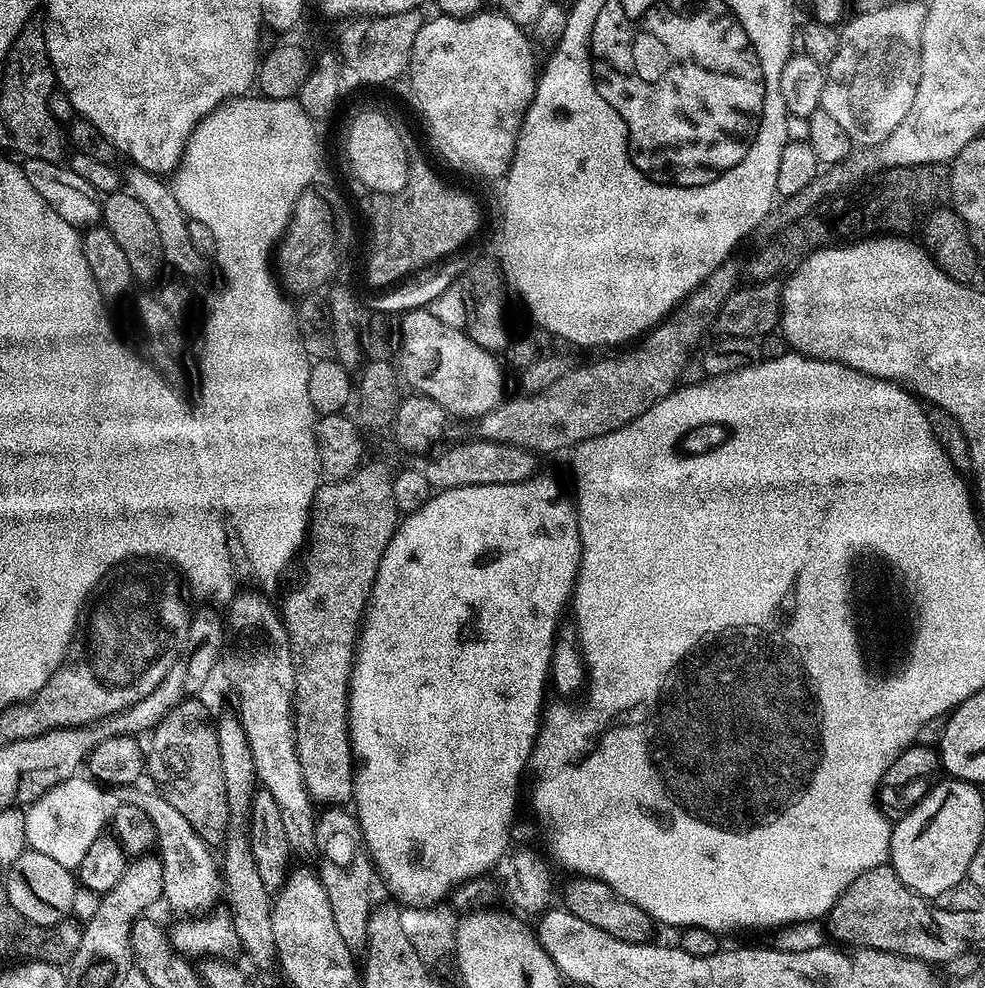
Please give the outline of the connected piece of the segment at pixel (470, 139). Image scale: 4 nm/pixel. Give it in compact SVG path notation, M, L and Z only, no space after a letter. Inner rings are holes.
M481 10L475 16L469 16L466 20L459 20L453 16L436 14L433 20L425 19L418 30L418 38L414 38L414 50L410 54L408 63L407 78L412 84L412 100L416 108L420 111L420 116L424 119L424 124L428 127L428 132L432 135L432 140L436 143L438 151L444 155L444 160L448 164L453 164L456 168L461 168L464 172L469 172L472 176L485 176L492 180L503 178L508 174L508 167L512 165L512 155L516 149L516 139L520 133L520 124L524 121L526 110L536 93L536 81L538 79L538 64L536 68L536 56L532 53L534 44L527 36L524 37L525 29L514 23L509 16L497 14L495 11Z

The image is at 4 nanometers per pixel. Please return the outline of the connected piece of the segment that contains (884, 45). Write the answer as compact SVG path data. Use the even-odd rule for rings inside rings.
M891 3L882 10L860 12L839 29L838 54L834 54L834 58L826 65L820 102L826 114L831 114L842 130L846 130L853 145L878 146L890 138L890 134L894 134L894 126L898 126L898 122L906 118L910 106L914 106L914 94L920 81L920 31L924 29L925 11L923 3Z

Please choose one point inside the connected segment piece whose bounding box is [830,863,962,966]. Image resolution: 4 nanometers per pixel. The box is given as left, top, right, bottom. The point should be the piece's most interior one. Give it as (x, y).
(878, 911)

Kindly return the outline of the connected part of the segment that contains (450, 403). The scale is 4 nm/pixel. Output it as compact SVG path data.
M416 308L403 313L399 317L400 336L398 332L398 372L406 381L410 389L415 390L421 396L428 396L444 407L447 415L473 416L479 418L485 416L487 412L499 407L505 399L504 393L504 372L500 369L500 364L496 361L497 353L489 348L483 348L469 338L467 331L454 326L446 326L430 310Z

